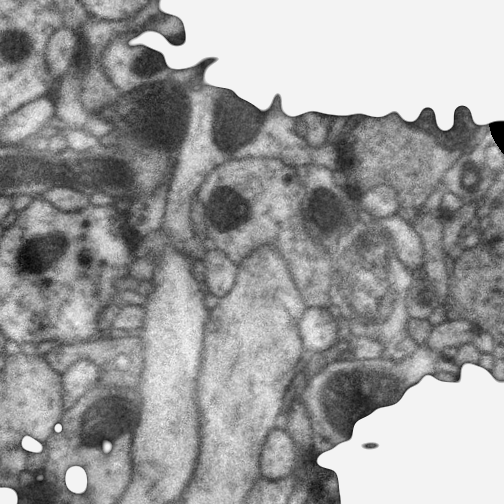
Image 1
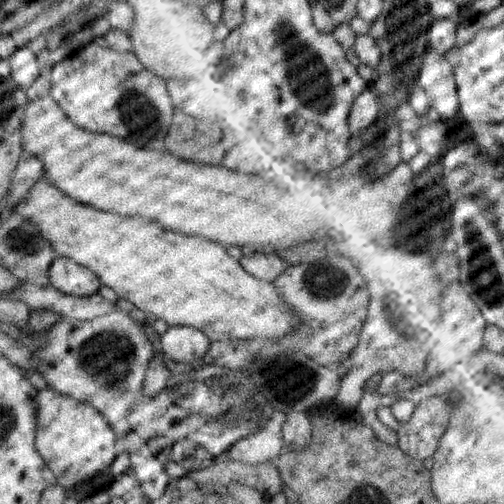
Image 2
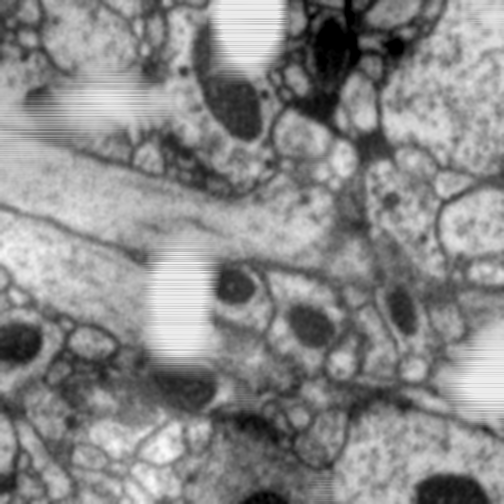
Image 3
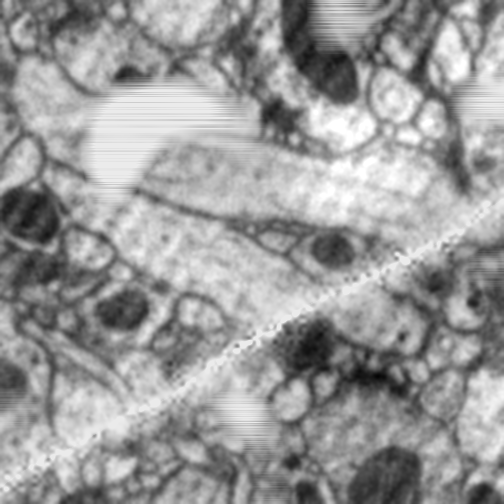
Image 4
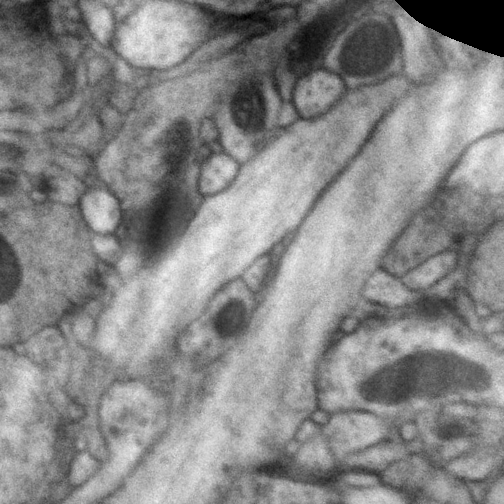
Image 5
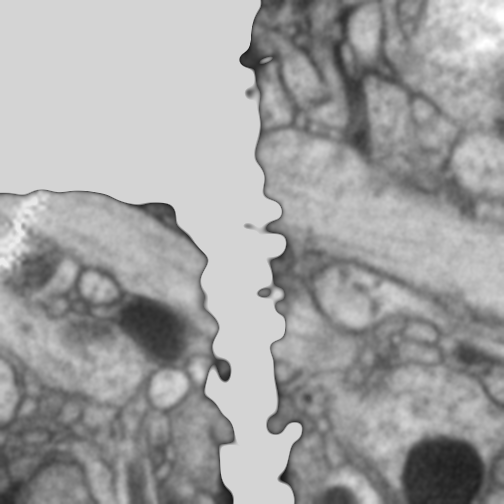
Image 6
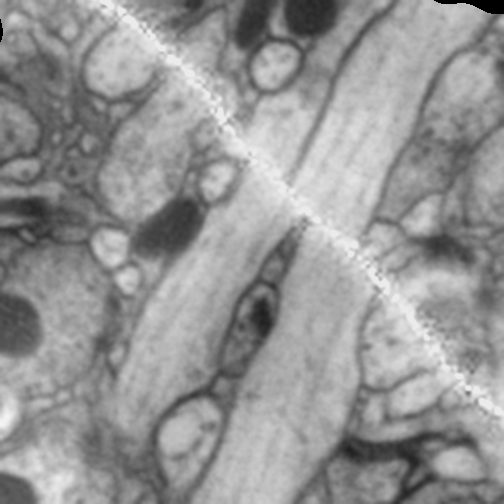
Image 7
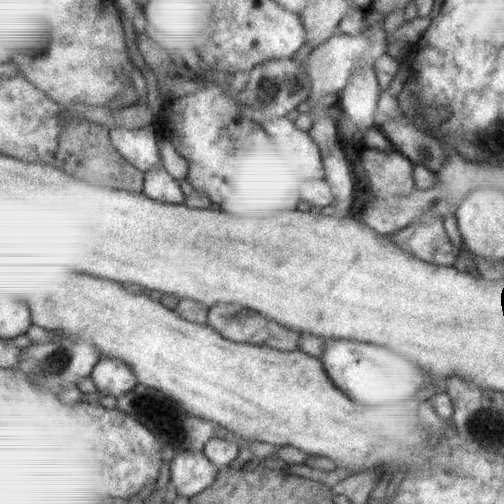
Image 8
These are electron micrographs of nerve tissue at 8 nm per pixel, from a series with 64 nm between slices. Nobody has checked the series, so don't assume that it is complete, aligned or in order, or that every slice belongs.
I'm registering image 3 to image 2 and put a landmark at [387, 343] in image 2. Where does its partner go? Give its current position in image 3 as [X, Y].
[291, 353]

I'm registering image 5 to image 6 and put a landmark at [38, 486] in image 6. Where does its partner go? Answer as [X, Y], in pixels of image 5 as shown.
[46, 59]

